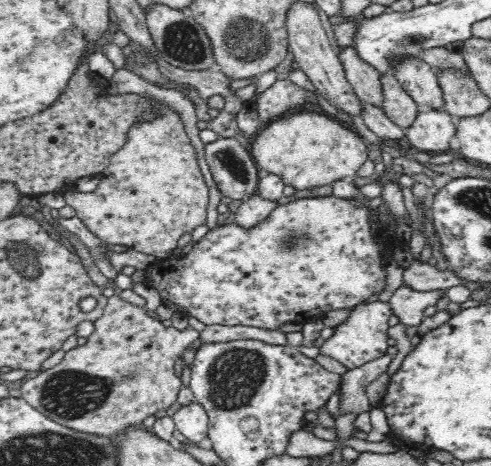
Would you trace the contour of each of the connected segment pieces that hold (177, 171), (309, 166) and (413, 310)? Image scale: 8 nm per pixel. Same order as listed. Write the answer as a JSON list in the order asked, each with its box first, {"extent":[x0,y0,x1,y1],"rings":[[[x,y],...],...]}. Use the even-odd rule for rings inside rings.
[{"extent":[63,94,208,260],"rings":[[[140,94],[151,106],[151,118],[139,121],[128,128],[126,142],[118,152],[110,157],[110,164],[97,176],[98,184],[94,191],[81,193],[77,190],[64,193],[63,198],[68,206],[75,210],[82,226],[113,246],[122,244],[138,253],[152,256],[155,260],[168,259],[173,256],[172,250],[178,246],[178,238],[184,232],[191,232],[206,222],[208,206],[208,184],[197,164],[195,146],[190,143],[184,123],[178,113],[147,94]]]},{"extent":[249,111,369,190],"rings":[[[306,111],[289,113],[260,127],[249,148],[258,168],[279,174],[286,185],[294,186],[296,190],[332,184],[340,178],[351,179],[356,176],[358,168],[368,160],[369,153],[369,143],[342,117],[335,118],[325,112],[321,114]]]},{"extent":[388,285,448,326],"rings":[[[402,285],[391,295],[388,305],[390,305],[392,315],[397,316],[400,323],[406,326],[416,326],[425,319],[425,308],[435,305],[442,296],[447,294],[447,291],[448,289],[444,288],[418,293]]]}]

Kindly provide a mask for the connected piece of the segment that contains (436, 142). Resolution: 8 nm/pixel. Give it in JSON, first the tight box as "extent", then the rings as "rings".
{"extent":[404,108,456,154],"rings":[[[420,108],[414,123],[404,131],[412,150],[431,154],[446,152],[446,150],[450,149],[450,138],[456,134],[456,118],[453,118],[445,111]]]}

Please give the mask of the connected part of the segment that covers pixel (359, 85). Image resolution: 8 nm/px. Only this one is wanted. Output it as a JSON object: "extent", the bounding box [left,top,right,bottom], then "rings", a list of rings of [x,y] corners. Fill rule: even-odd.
{"extent":[337,46,382,107],"rings":[[[340,46],[340,53],[337,56],[344,67],[346,79],[358,98],[370,105],[382,107],[381,72],[362,60],[354,46]]]}

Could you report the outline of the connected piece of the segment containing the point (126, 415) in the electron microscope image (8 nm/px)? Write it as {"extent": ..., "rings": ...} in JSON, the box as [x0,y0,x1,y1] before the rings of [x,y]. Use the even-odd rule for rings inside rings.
{"extent":[20,295,286,437],"rings":[[[113,295],[107,298],[107,303],[100,318],[90,322],[94,331],[87,336],[83,345],[76,345],[65,352],[59,363],[53,367],[40,371],[38,375],[22,383],[20,386],[21,397],[34,409],[48,417],[50,420],[60,423],[72,430],[86,434],[114,437],[120,434],[126,426],[141,424],[142,420],[156,410],[166,410],[173,402],[176,402],[178,390],[183,384],[176,375],[176,360],[191,346],[194,340],[200,340],[200,344],[230,342],[238,339],[252,339],[267,342],[268,344],[286,344],[282,331],[260,329],[252,326],[206,326],[202,332],[193,329],[177,330],[174,327],[162,325],[162,321],[149,316],[145,307],[139,307],[122,301],[120,297]]]}

